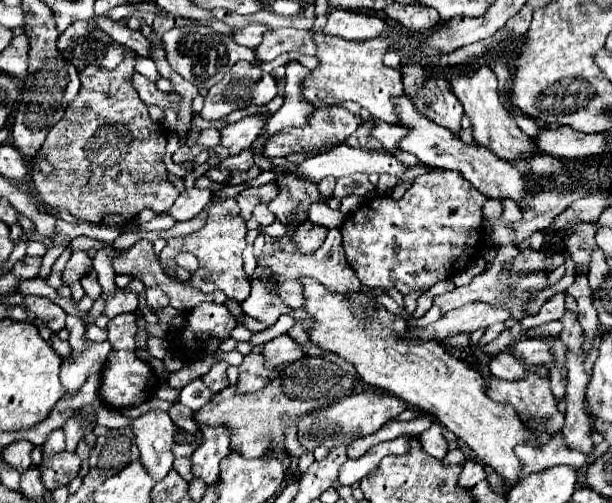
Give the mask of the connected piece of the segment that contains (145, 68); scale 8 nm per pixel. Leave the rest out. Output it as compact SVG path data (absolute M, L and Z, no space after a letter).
M138 57L138 59L136 59L136 71L142 73L144 77L148 77L152 83L156 83L156 81L160 79L160 73L158 73L158 69L156 69L156 63L150 61L150 59Z

